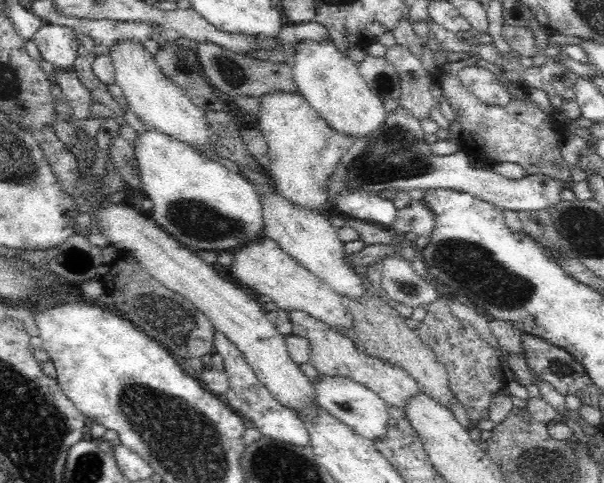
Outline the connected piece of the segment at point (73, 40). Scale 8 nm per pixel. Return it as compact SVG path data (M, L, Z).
M45 23L36 31L34 43L42 58L61 70L75 71L79 49L78 34L71 27L53 23Z

